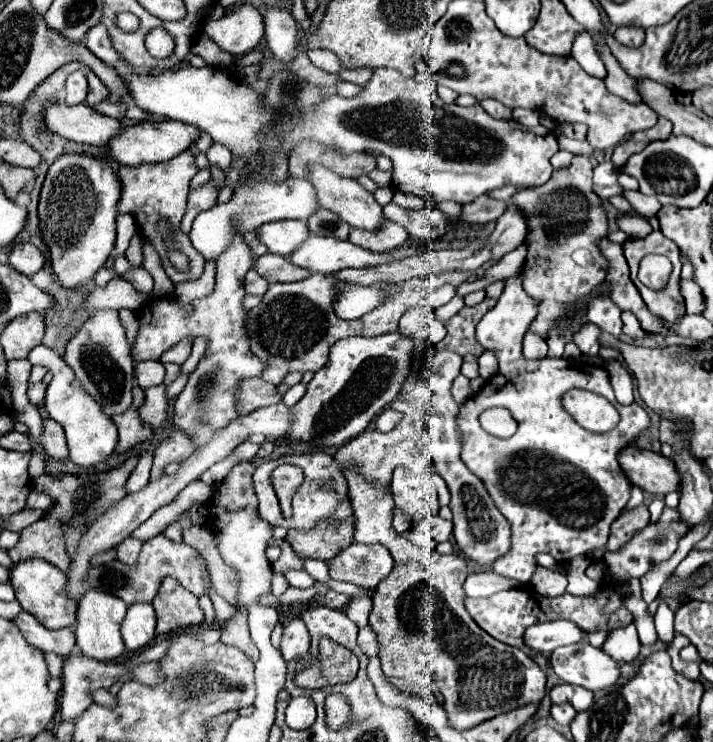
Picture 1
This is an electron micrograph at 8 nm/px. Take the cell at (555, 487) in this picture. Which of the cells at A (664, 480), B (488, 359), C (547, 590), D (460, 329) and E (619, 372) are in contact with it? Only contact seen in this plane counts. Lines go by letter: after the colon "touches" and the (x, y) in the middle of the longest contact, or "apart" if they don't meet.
A: touches (619, 464)
B: touches (497, 361)
C: touches (534, 575)
D: touches (478, 323)
E: touches (614, 393)

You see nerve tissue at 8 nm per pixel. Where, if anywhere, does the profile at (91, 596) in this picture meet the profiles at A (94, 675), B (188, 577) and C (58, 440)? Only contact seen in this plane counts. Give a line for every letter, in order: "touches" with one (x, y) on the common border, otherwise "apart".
A: touches (96, 659)
B: touches (111, 593)
C: apart

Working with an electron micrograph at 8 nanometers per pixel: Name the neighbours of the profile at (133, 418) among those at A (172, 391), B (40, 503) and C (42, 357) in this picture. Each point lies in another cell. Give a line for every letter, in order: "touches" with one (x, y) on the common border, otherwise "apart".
A: apart
B: apart
C: touches (117, 433)

